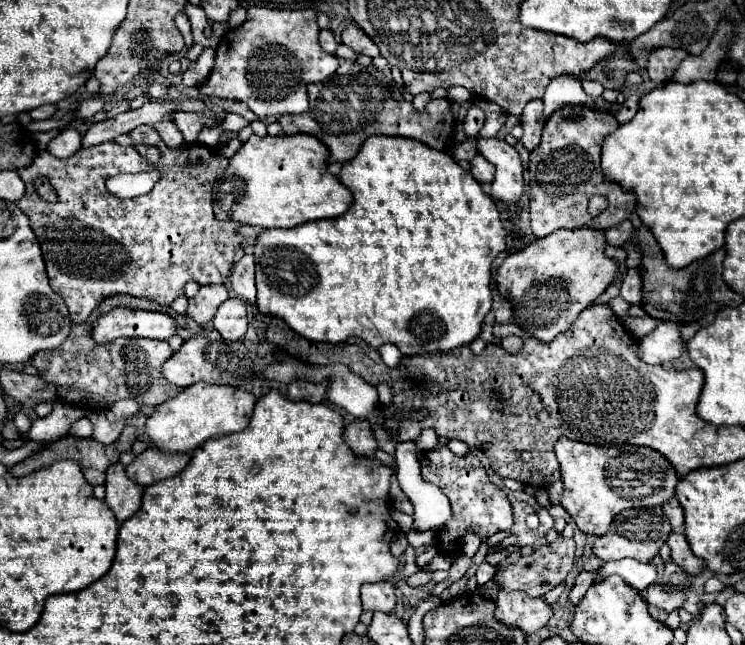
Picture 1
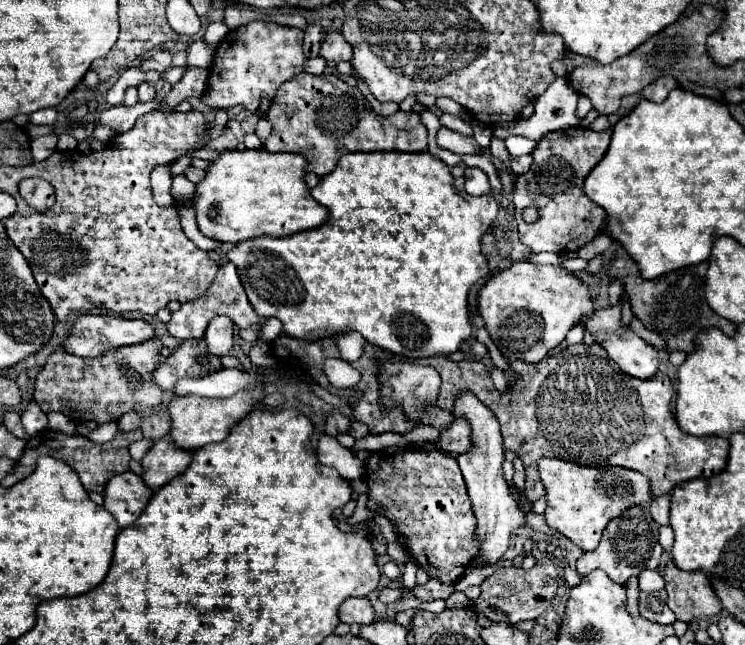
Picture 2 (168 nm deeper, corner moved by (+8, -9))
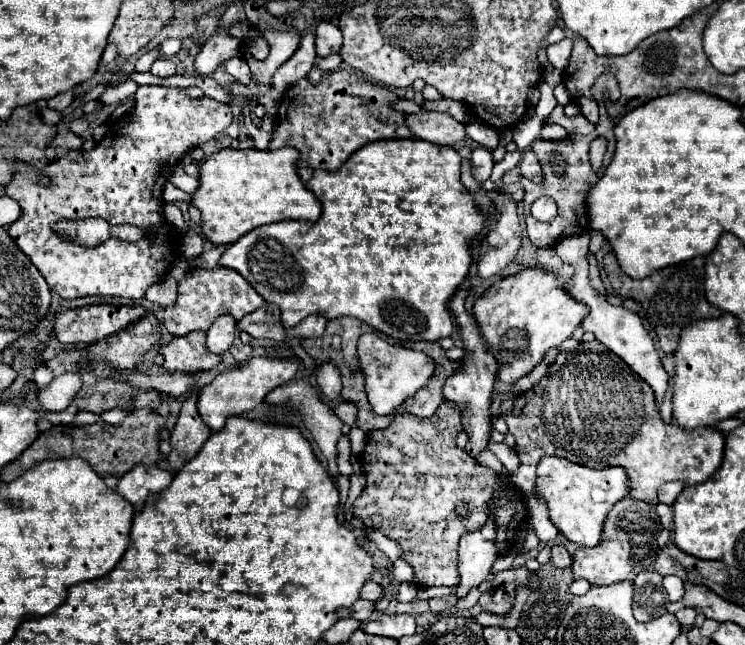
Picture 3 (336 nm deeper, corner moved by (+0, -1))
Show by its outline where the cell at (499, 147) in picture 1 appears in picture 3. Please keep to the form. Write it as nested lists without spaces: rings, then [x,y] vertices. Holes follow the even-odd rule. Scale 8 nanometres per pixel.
[[[417,112],[405,114],[405,124],[415,138],[441,146],[459,146],[465,140],[465,126],[453,116],[443,112]]]

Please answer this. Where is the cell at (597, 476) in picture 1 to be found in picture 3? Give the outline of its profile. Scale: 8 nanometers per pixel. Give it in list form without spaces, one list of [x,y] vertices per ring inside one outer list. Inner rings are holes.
[[[545,456],[537,466],[537,482],[533,496],[545,500],[547,514],[553,526],[569,540],[579,546],[597,546],[601,538],[601,526],[605,514],[627,496],[627,474],[625,468],[591,470],[577,466],[565,458]]]

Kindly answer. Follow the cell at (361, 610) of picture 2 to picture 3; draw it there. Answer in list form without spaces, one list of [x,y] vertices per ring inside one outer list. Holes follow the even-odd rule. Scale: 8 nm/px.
[[[359,598],[351,608],[337,610],[337,618],[355,618],[359,622],[367,622],[373,612],[375,612],[375,602]]]

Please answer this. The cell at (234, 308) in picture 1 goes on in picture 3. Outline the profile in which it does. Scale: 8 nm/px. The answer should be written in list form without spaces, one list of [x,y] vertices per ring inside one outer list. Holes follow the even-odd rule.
[[[229,316],[217,318],[207,330],[207,348],[213,354],[223,354],[225,350],[229,350],[235,340],[235,328],[237,328],[237,322],[233,318]]]

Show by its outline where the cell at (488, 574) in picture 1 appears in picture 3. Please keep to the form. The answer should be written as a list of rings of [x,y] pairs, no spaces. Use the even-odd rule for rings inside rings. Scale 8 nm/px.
[[[473,588],[465,598],[461,598],[461,600],[457,602],[457,610],[471,610],[471,608],[477,604],[479,596],[481,596],[479,588]]]

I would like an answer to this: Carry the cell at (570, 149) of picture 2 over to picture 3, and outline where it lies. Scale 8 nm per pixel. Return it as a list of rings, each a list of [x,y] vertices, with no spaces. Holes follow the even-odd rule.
[[[601,74],[595,84],[591,86],[591,92],[594,99],[599,104],[599,121],[596,124],[595,130],[589,136],[567,136],[563,140],[555,140],[555,142],[547,142],[547,140],[535,140],[531,144],[531,150],[535,152],[535,156],[539,158],[539,164],[543,168],[543,186],[529,182],[527,178],[521,180],[523,190],[525,190],[525,198],[523,198],[523,214],[525,214],[525,224],[527,224],[527,236],[529,240],[539,246],[539,248],[547,248],[549,244],[555,244],[571,234],[583,234],[589,232],[589,218],[587,218],[587,210],[585,210],[585,198],[587,192],[591,190],[591,186],[603,176],[607,164],[611,162],[613,150],[615,150],[615,136],[613,136],[613,128],[615,122],[607,116],[605,110],[604,94],[608,93],[609,100],[616,102],[621,96],[617,79],[613,74]],[[595,138],[605,138],[607,140],[607,152],[603,158],[603,166],[599,170],[593,170],[591,162],[589,162],[589,144]],[[541,196],[549,196],[555,200],[557,204],[557,218],[553,218],[551,222],[537,222],[531,216],[531,204],[541,198]]]

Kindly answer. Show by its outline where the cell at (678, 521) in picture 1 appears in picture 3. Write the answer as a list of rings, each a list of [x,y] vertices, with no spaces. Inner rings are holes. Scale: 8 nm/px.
[[[681,482],[661,484],[661,486],[659,486],[659,502],[671,506],[671,504],[675,502],[675,498],[683,492],[683,488],[685,488],[685,484],[681,484]]]

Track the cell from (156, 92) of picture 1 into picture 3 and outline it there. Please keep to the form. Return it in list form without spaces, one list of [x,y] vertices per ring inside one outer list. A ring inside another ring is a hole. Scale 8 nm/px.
[[[159,58],[153,62],[153,68],[151,68],[151,74],[153,76],[159,76],[159,78],[169,78],[177,72],[177,66],[169,60],[169,58]]]

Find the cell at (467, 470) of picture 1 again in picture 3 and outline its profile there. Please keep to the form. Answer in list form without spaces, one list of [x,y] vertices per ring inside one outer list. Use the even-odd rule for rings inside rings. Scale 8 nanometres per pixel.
[[[445,400],[437,412],[431,418],[419,418],[411,414],[393,416],[391,424],[383,430],[373,430],[367,434],[367,444],[361,452],[361,468],[367,478],[367,484],[361,492],[361,496],[353,504],[353,514],[363,520],[365,526],[383,532],[389,540],[395,540],[401,546],[401,558],[413,568],[413,584],[419,588],[429,586],[457,586],[457,542],[463,534],[479,530],[487,522],[489,516],[493,516],[497,524],[496,547],[503,554],[511,549],[499,549],[499,545],[514,545],[514,532],[520,524],[527,520],[527,506],[520,491],[515,487],[507,487],[510,494],[510,504],[491,508],[495,497],[502,487],[497,478],[497,472],[491,468],[479,466],[465,450],[459,450],[455,444],[457,434],[463,430],[461,426],[461,408]],[[457,502],[465,502],[471,510],[467,518],[459,518],[455,514]],[[499,529],[506,529],[507,541],[499,540]]]

